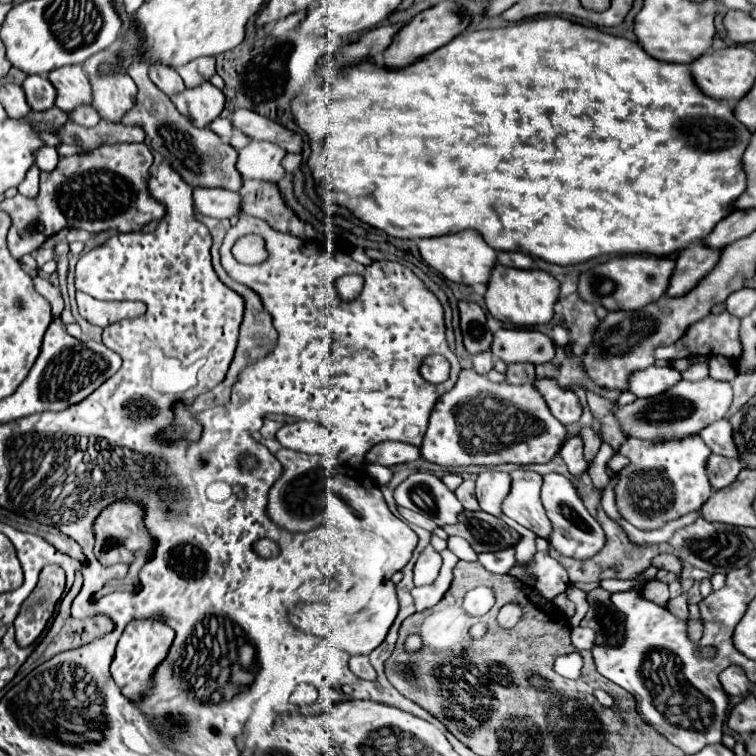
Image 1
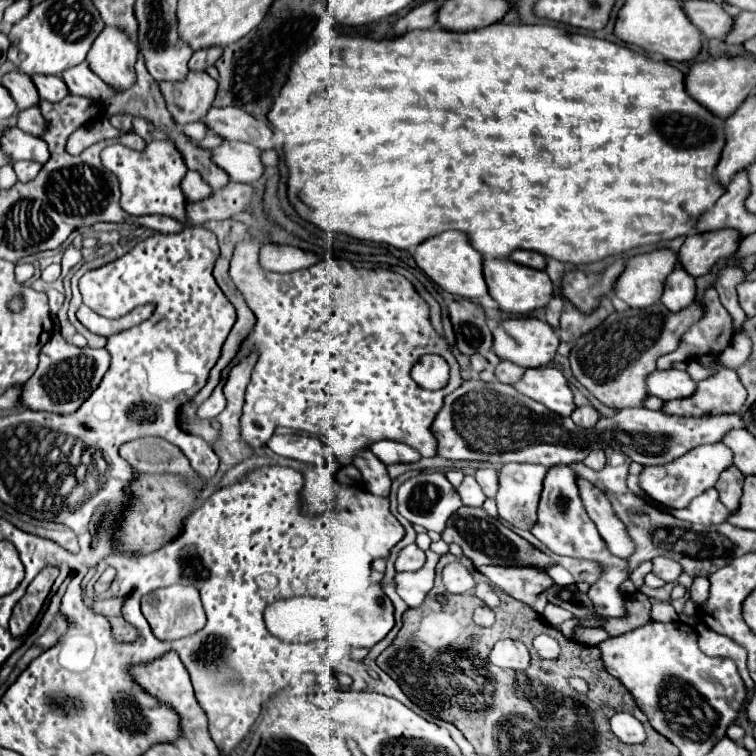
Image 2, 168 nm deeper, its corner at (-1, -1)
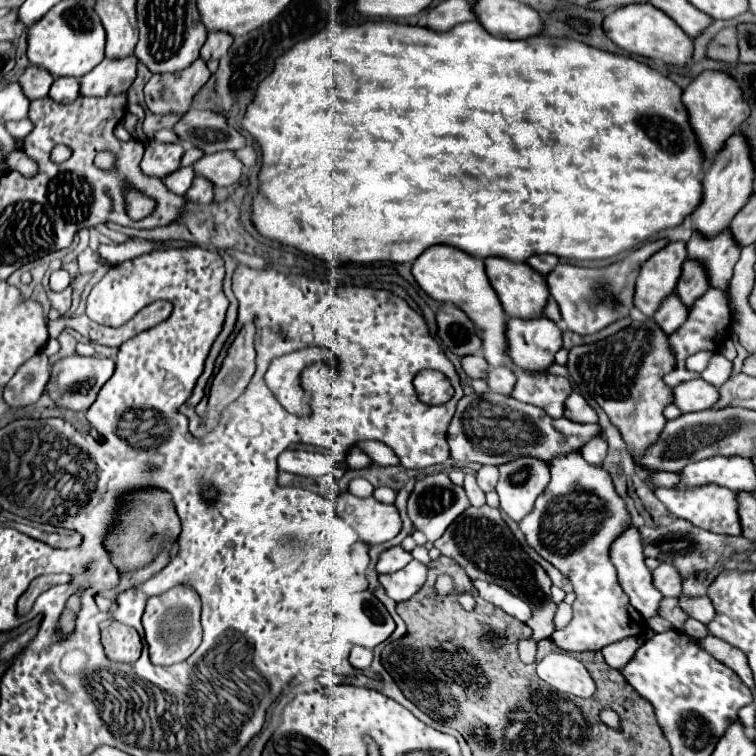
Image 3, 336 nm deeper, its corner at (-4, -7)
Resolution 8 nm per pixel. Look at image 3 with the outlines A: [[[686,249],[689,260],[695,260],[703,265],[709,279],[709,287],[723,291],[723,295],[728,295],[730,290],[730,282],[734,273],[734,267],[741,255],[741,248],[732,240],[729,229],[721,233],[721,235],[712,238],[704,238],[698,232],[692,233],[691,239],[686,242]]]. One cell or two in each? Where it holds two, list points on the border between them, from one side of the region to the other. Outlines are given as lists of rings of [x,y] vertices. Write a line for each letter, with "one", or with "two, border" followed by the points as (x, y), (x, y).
A: one

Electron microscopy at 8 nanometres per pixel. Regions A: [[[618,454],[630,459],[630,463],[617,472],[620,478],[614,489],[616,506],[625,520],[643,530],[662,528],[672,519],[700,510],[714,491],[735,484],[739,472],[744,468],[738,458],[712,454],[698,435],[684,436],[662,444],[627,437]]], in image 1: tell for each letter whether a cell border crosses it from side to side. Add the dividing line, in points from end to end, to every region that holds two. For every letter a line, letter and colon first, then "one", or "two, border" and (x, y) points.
A: two, border (711, 453), (705, 467), (708, 480), (714, 490)

